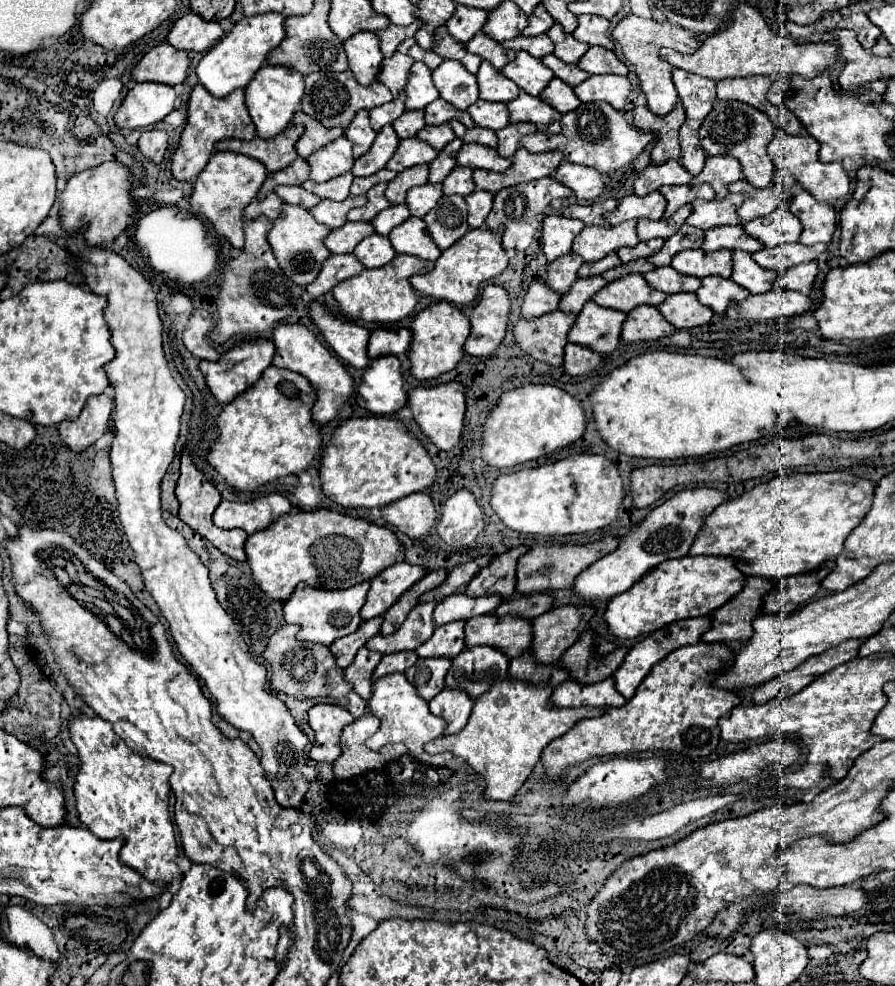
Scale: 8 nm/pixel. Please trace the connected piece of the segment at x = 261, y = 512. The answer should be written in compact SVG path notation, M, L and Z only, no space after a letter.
M272 493L250 503L222 501L214 513L214 525L220 529L244 529L248 535L290 513L292 505L284 495Z

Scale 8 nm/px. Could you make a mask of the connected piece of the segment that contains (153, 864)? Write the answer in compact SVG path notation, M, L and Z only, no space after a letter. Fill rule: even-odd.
M90 713L72 715L68 719L68 731L80 757L80 771L74 783L74 797L76 797L76 809L78 809L80 821L98 839L124 837L126 843L120 851L120 859L126 865L130 865L132 869L138 869L144 877L152 881L172 883L176 877L180 877L180 869L172 861L172 857L176 857L176 837L174 837L174 827L172 827L170 811L168 811L168 791L170 791L168 779L172 775L172 765L134 753L118 735L114 735L112 725L98 715L90 715Z

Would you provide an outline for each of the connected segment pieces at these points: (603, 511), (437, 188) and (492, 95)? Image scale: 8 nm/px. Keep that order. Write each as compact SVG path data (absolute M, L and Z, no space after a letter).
M570 455L556 463L500 475L492 483L490 507L500 521L518 533L572 535L606 527L618 517L624 487L618 467L602 455Z
M418 185L412 187L406 195L406 205L414 217L424 217L442 197L442 185Z
M488 61L480 63L476 79L478 79L478 89L480 89L480 99L484 101L508 103L516 99L520 93L520 89L510 79L506 79L500 71L496 71Z

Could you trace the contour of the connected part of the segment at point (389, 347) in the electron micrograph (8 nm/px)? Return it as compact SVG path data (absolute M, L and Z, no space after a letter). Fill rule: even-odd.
M380 327L370 331L368 339L368 357L376 359L380 355L402 355L408 351L412 333L402 327Z

